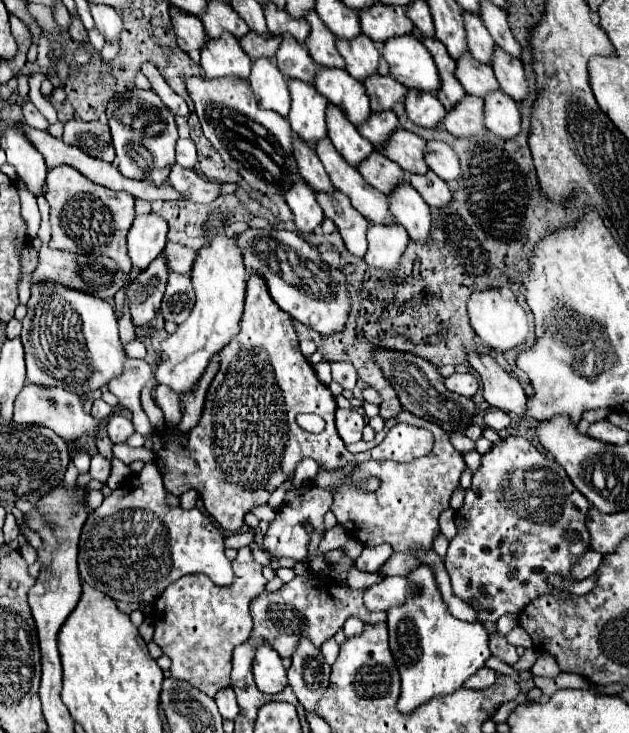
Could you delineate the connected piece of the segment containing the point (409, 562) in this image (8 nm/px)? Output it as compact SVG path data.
M392 553L392 557L386 561L386 565L378 571L378 575L406 575L410 569L420 565L418 559L414 559L408 553Z

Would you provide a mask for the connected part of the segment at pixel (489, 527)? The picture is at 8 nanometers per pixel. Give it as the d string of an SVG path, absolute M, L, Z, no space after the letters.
M510 435L492 445L492 449L482 455L482 463L472 477L462 509L454 515L458 533L450 541L444 559L454 595L468 605L476 601L476 619L482 623L496 623L504 613L520 613L532 599L544 593L568 595L548 585L546 577L550 573L560 573L570 579L572 565L590 549L590 535L584 527L588 509L590 503L572 485L564 467L542 455L530 441Z

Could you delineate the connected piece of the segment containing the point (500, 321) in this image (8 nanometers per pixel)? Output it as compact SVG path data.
M482 289L474 291L472 297L468 299L468 317L470 325L476 331L476 335L492 349L496 351L506 351L512 347L520 347L526 341L528 335L528 319L524 309L518 305L518 301L506 299L500 289Z

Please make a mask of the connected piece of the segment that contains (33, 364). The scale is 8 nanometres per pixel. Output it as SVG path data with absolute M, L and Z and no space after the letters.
M34 283L22 325L20 339L26 351L30 383L88 393L116 377L126 361L112 305L90 293L80 293L66 285Z

